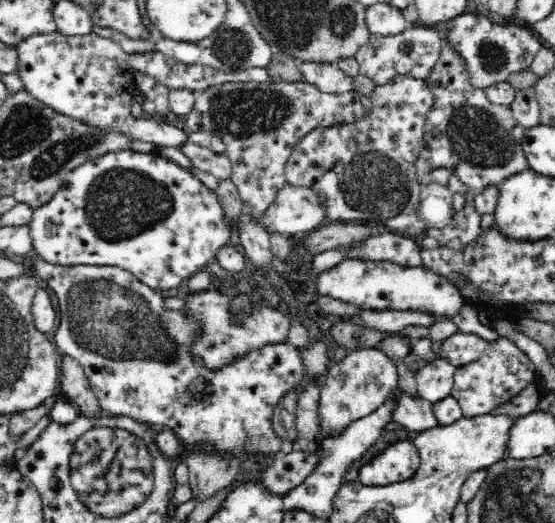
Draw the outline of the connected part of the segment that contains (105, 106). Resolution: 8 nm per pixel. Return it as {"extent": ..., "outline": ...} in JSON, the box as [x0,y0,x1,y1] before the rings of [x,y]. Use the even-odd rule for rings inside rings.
{"extent":[17,31,189,147],"outline":[[[95,31],[83,36],[65,36],[58,32],[50,34],[34,34],[17,45],[18,69],[17,73],[24,83],[23,89],[39,99],[43,104],[51,107],[55,112],[73,117],[101,127],[102,129],[114,129],[125,131],[126,135],[140,141],[149,141],[159,146],[181,147],[189,140],[188,132],[179,129],[167,122],[167,119],[151,118],[144,120],[134,118],[130,114],[130,105],[137,99],[132,97],[136,91],[134,82],[135,69],[130,65],[129,55],[122,50],[118,42],[105,38]]]}

